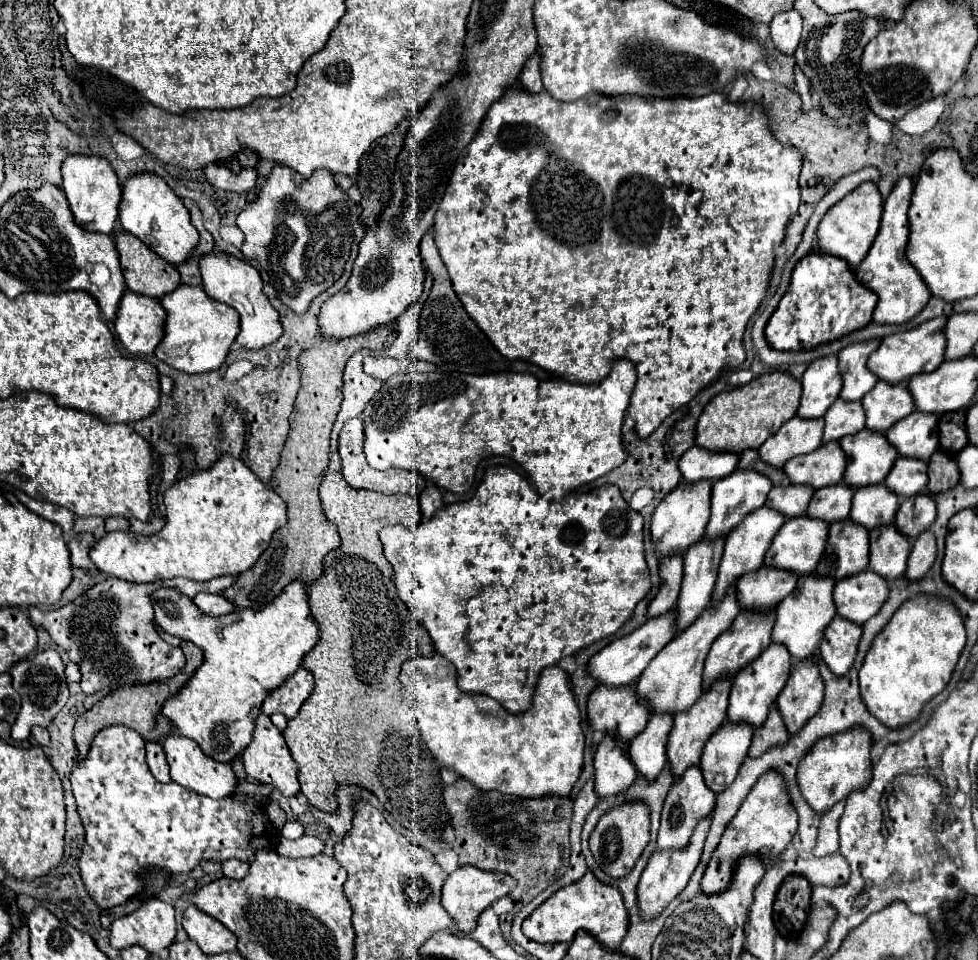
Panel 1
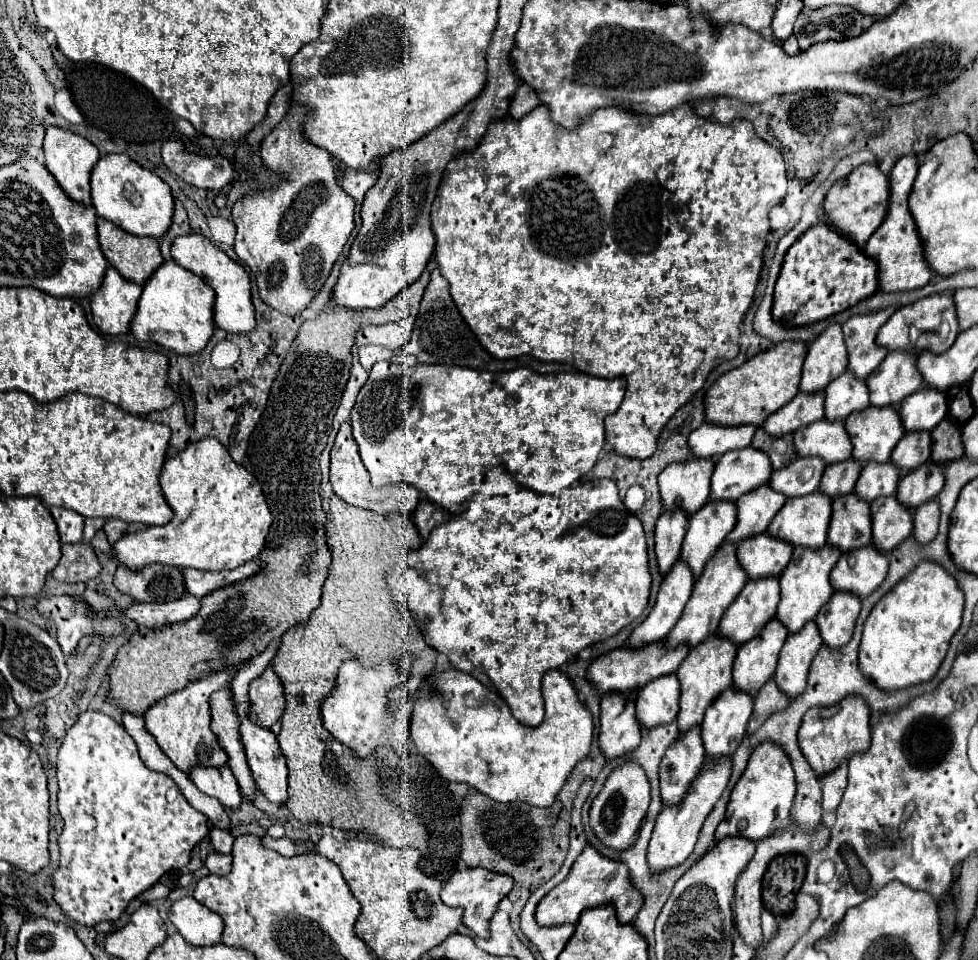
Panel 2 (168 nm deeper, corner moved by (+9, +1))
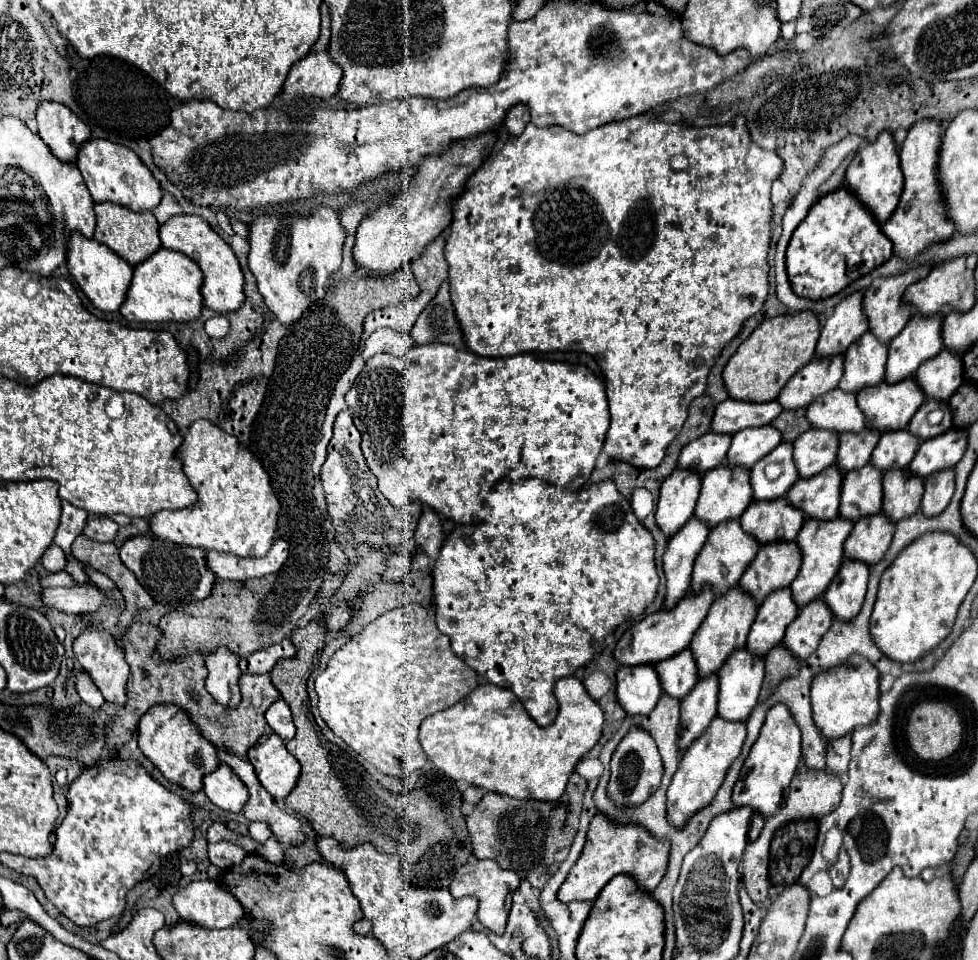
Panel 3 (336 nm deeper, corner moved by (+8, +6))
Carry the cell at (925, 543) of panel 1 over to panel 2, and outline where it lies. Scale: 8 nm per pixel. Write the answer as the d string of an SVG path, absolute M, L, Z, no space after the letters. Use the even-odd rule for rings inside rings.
M935 499L935 501L929 501L929 503L915 509L913 539L919 545L927 545L937 535L937 525L939 525L939 505Z

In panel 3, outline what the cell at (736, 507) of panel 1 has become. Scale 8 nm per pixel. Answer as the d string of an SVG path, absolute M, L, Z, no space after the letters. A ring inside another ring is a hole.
M766 424L762 428L750 428L744 432L736 432L732 436L732 446L728 450L726 462L732 466L752 468L760 458L770 454L782 442L780 430Z

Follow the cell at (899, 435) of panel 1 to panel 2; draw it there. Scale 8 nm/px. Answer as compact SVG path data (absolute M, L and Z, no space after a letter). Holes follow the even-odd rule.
M923 387L921 391L909 395L899 407L899 419L905 433L913 431L933 431L947 413L945 393Z

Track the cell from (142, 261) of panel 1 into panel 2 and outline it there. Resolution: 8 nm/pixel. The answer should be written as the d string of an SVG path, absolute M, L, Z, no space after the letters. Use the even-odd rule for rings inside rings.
M101 217L97 219L97 233L105 259L127 281L143 285L163 263L159 243L151 237L135 237Z

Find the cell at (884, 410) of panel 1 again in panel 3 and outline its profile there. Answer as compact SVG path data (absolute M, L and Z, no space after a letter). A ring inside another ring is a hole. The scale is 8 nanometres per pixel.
M912 316L906 328L890 342L886 382L900 382L914 376L918 366L942 350L944 316Z

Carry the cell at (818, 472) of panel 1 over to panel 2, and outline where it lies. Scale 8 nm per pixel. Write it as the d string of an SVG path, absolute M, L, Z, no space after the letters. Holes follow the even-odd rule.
M825 419L797 429L793 435L793 447L797 457L819 457L825 465L847 461L853 449L843 421L829 423Z

